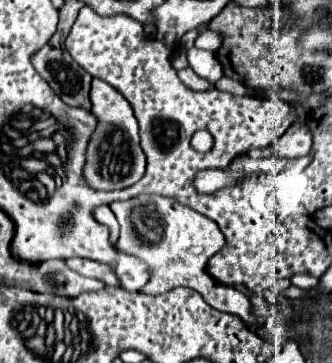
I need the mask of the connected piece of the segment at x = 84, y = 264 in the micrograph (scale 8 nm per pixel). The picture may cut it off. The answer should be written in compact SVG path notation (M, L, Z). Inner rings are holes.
M69 258L69 260L65 260L65 264L67 264L67 268L71 268L73 272L77 272L81 276L97 278L105 286L117 286L117 278L113 276L113 270L107 264L99 264L99 262L85 260L85 258Z

